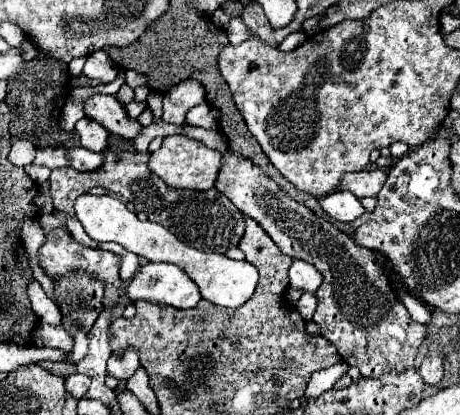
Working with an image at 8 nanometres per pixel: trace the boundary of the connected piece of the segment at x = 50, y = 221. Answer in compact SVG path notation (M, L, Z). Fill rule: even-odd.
M43 214L43 216L39 216L39 222L41 222L41 228L43 228L45 236L55 228L65 228L65 222L59 220L55 214Z

